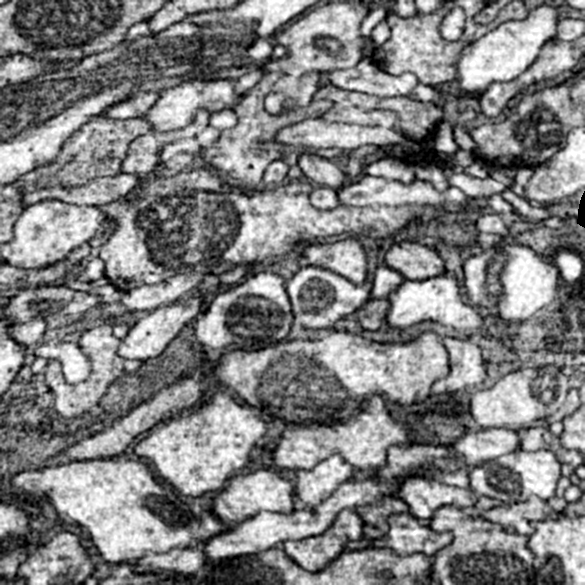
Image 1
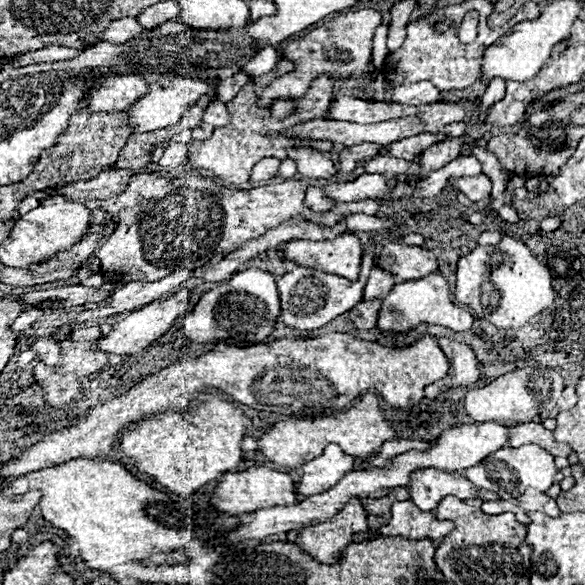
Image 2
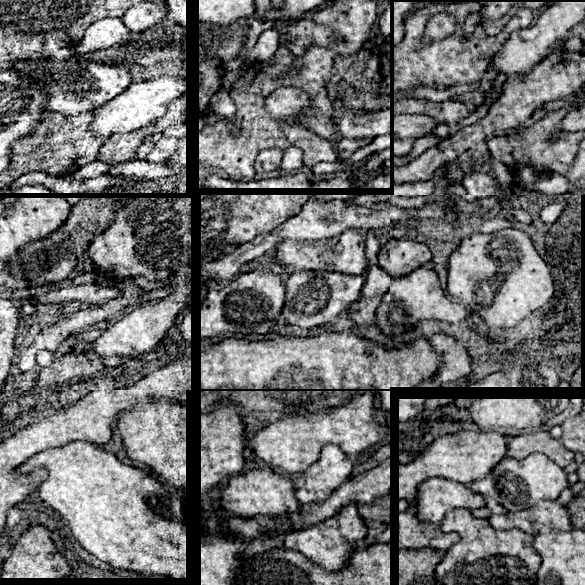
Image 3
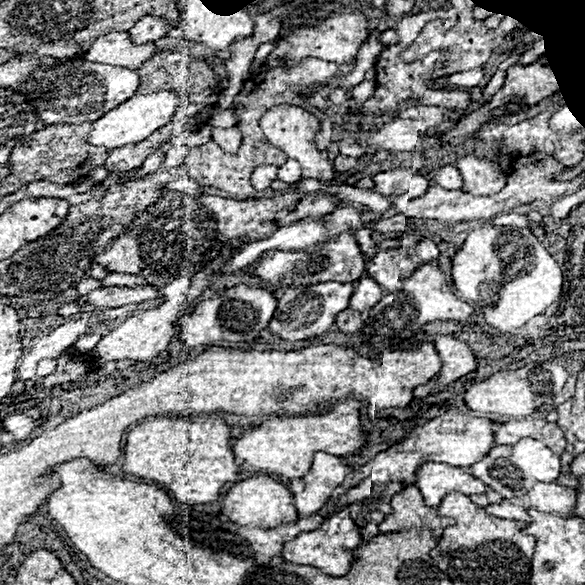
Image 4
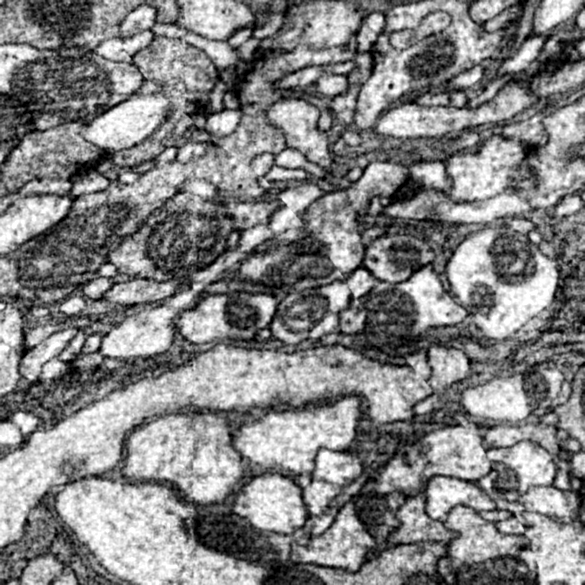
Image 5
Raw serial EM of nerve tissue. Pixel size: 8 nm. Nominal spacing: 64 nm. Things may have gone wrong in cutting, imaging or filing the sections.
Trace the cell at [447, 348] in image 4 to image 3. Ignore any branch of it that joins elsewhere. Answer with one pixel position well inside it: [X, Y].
[454, 363]

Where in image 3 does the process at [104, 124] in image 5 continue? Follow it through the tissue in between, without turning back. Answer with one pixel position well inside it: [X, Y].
[137, 108]

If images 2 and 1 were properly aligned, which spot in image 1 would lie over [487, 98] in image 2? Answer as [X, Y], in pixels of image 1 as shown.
[473, 93]

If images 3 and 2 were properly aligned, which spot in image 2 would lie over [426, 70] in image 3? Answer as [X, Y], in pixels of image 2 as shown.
[429, 71]

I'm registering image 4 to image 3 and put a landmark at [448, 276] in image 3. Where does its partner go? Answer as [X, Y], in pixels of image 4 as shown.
[453, 272]

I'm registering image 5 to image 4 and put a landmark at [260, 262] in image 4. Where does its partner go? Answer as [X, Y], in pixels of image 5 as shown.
[265, 260]

